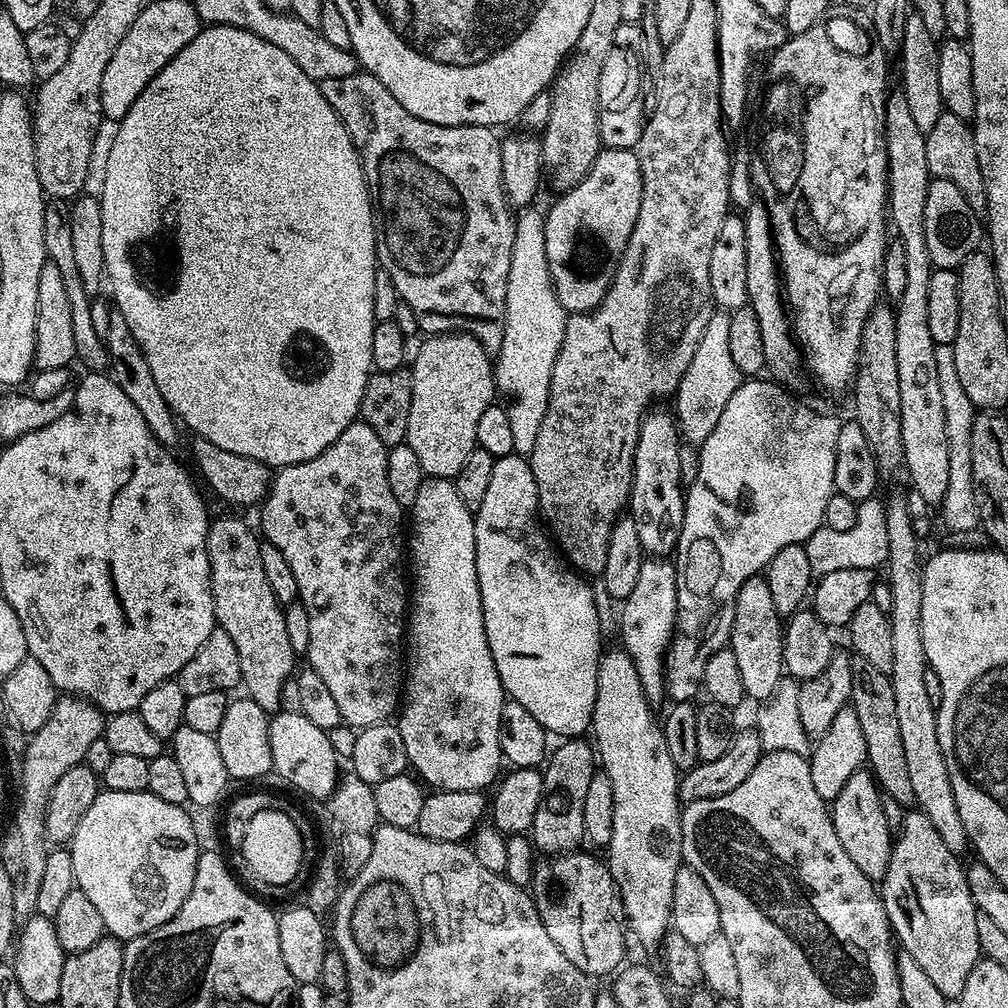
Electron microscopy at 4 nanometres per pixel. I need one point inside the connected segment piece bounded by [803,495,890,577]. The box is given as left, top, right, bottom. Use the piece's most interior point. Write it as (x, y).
(865, 545)

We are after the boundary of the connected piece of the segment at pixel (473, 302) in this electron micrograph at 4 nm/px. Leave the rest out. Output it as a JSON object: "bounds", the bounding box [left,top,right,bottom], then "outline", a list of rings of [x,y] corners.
{"bounds":[319,70,516,354],"outline":[[[357,70],[354,74],[346,74],[346,78],[326,78],[319,81],[322,94],[330,106],[338,114],[338,118],[346,126],[346,130],[352,136],[354,146],[360,155],[360,161],[364,167],[364,176],[368,180],[368,196],[372,199],[372,210],[376,222],[376,259],[379,267],[386,274],[390,274],[390,282],[398,290],[401,301],[413,312],[420,316],[420,324],[428,334],[443,334],[446,332],[459,332],[461,330],[470,333],[480,341],[489,354],[500,351],[502,346],[502,334],[504,333],[504,307],[506,306],[506,282],[510,278],[510,253],[514,251],[514,230],[516,221],[513,209],[508,203],[504,192],[502,180],[502,155],[500,149],[501,137],[491,128],[482,126],[438,126],[434,122],[426,122],[422,118],[414,118],[378,78],[374,78],[369,72]]]}

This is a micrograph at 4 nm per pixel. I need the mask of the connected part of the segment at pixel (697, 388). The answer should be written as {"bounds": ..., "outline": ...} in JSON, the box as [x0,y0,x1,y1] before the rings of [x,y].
{"bounds":[674,310,742,446],"outline":[[[723,310],[713,311],[710,322],[706,322],[706,330],[702,333],[702,342],[698,342],[698,350],[694,350],[694,358],[690,358],[690,366],[686,374],[682,374],[682,382],[676,387],[674,401],[674,416],[678,421],[678,431],[689,445],[699,446],[704,443],[706,438],[718,426],[718,418],[722,418],[722,410],[726,410],[726,402],[730,402],[730,394],[738,390],[742,383],[742,377],[738,366],[730,359],[730,322],[728,321],[729,313]]]}

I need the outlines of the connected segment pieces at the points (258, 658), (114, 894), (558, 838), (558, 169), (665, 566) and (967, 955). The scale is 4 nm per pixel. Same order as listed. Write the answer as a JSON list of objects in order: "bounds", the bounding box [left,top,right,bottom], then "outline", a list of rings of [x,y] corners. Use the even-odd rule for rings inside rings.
[{"bounds":[208,516,298,714],"outline":[[[224,516],[221,520],[213,519],[208,526],[208,557],[210,558],[210,574],[212,575],[212,597],[216,622],[230,634],[241,663],[242,688],[248,692],[247,699],[258,702],[262,710],[269,714],[281,711],[283,684],[293,675],[292,663],[298,660],[298,654],[290,646],[290,637],[286,634],[286,618],[284,608],[274,596],[262,570],[259,548],[261,537],[244,520],[235,520],[232,516]]]},{"bounds":[70,790,201,942],"outline":[[[107,790],[99,792],[94,798],[94,806],[90,806],[90,810],[86,810],[82,822],[78,822],[78,830],[70,841],[70,851],[74,862],[76,887],[82,890],[82,894],[86,894],[86,898],[90,898],[90,902],[94,902],[98,914],[102,914],[105,933],[121,942],[133,940],[142,934],[150,934],[150,930],[170,922],[170,918],[174,918],[174,914],[178,914],[178,910],[182,910],[182,902],[186,902],[186,894],[190,894],[190,886],[194,886],[194,870],[201,854],[201,850],[194,840],[194,829],[191,826],[191,818],[187,807],[162,802],[162,798],[154,798],[154,794],[150,794],[148,791],[138,794],[122,794],[121,792]]]},{"bounds":[530,738,598,854],"outline":[[[568,738],[557,744],[560,745],[551,749],[542,768],[542,802],[538,802],[538,814],[534,814],[530,833],[533,845],[544,854],[563,854],[581,847],[584,840],[582,809],[586,790],[590,787],[590,778],[594,778],[598,771],[598,757],[587,739]]]},{"bounds":[540,40,611,193],"outline":[[[579,40],[551,85],[550,117],[542,130],[540,144],[543,175],[556,187],[557,193],[578,186],[600,153],[598,86],[602,66],[611,56],[611,51],[599,49],[593,40]]]},{"bounds":[618,558,678,706],"outline":[[[668,558],[645,559],[642,574],[638,574],[638,583],[634,585],[630,598],[623,600],[623,603],[624,609],[618,633],[619,643],[624,652],[630,654],[634,670],[638,670],[638,682],[642,682],[642,690],[646,694],[648,703],[659,706],[663,700],[666,700],[664,660],[668,657],[672,631],[676,628],[678,590],[675,563]]]},{"bounds":[882,810,981,998],"outline":[[[919,810],[905,811],[904,821],[902,822],[902,830],[895,837],[892,853],[890,854],[890,866],[886,870],[882,881],[882,899],[884,909],[888,915],[888,920],[892,924],[892,931],[895,939],[898,941],[899,947],[914,958],[914,962],[918,962],[918,966],[922,966],[922,970],[928,977],[934,981],[934,986],[942,993],[943,996],[949,998],[958,998],[962,994],[962,990],[966,990],[966,978],[970,978],[970,970],[974,970],[974,966],[981,960],[980,947],[978,946],[978,922],[976,921],[976,907],[970,898],[970,886],[966,882],[966,874],[964,873],[965,865],[960,864],[961,857],[957,853],[950,850],[950,846],[946,846],[946,842],[942,842],[942,837],[938,834],[938,830],[934,830],[934,826],[930,823],[930,818],[926,818],[926,814]]]}]

